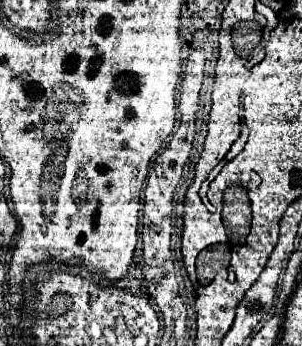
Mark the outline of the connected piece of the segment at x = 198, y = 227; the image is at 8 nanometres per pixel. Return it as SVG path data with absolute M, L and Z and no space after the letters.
M204 159L197 162L194 183L186 193L186 209L184 209L184 233L182 233L182 257L188 275L196 275L196 255L208 245L228 241L228 233L222 225L220 215L212 215L200 199L200 187L206 181L212 165Z

